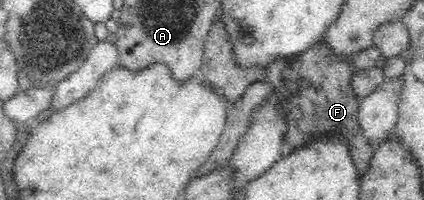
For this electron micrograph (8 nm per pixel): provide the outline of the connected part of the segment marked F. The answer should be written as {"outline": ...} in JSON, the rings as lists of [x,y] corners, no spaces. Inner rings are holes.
{"outline":[[[323,40],[312,45],[310,49],[292,57],[271,64],[265,73],[273,90],[287,98],[287,119],[289,127],[286,134],[287,151],[312,146],[316,140],[330,140],[337,136],[348,146],[348,157],[356,167],[358,183],[366,174],[375,148],[367,145],[362,130],[358,126],[359,97],[352,89],[353,70],[349,64],[339,62],[336,57],[328,57],[324,51]]]}

